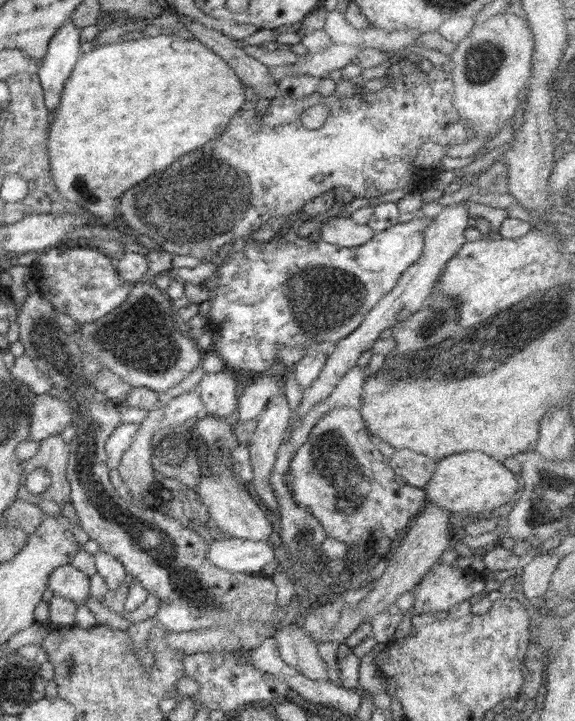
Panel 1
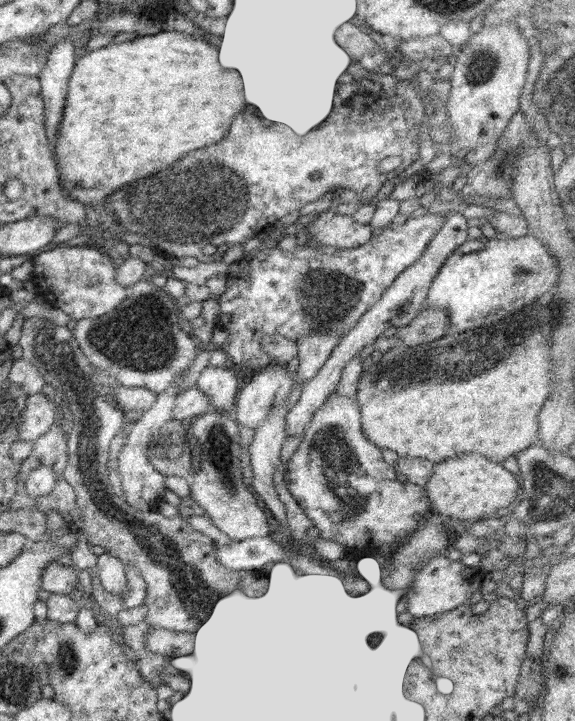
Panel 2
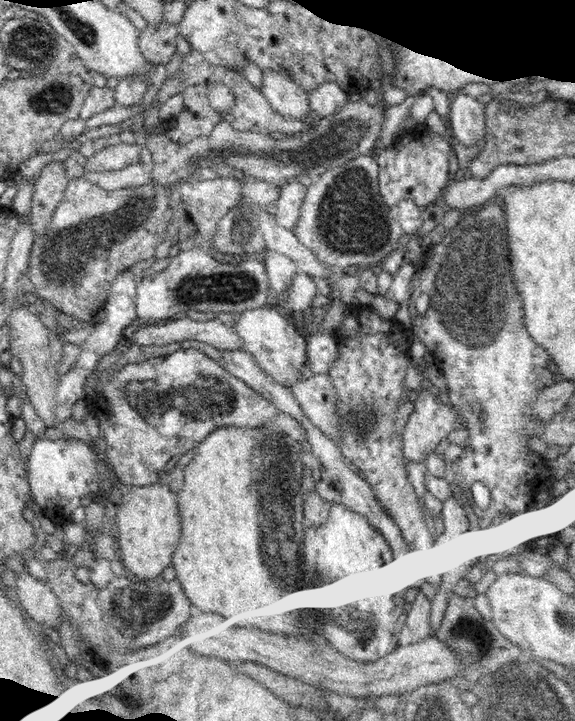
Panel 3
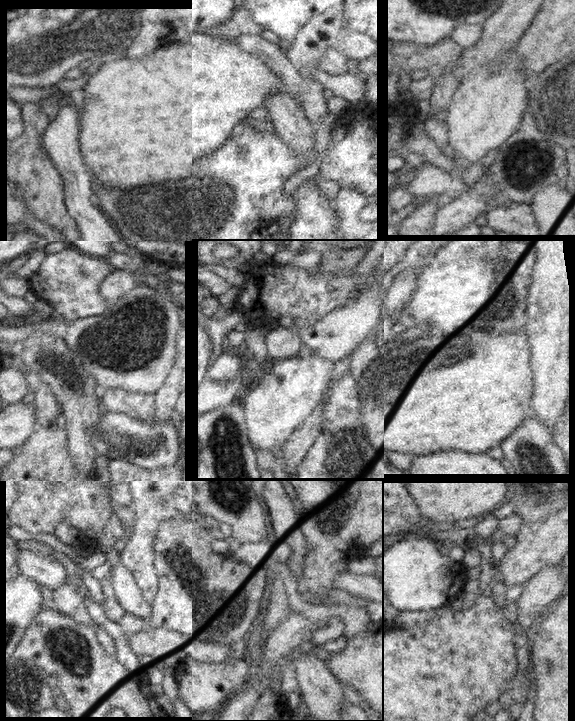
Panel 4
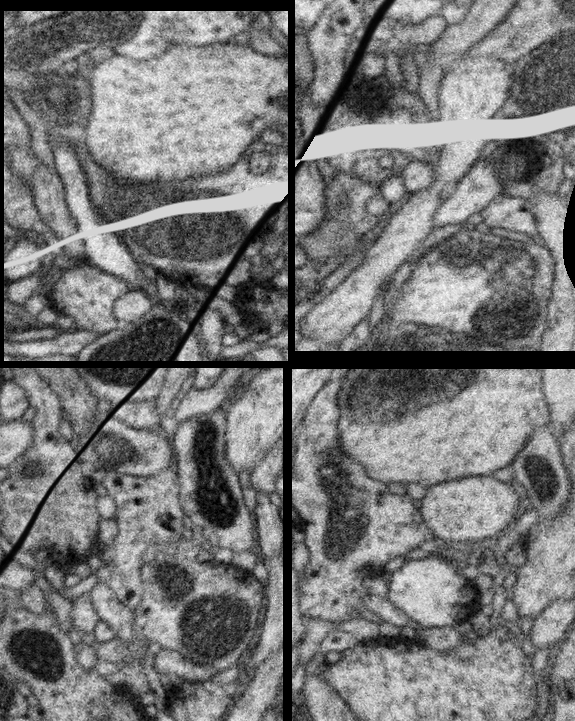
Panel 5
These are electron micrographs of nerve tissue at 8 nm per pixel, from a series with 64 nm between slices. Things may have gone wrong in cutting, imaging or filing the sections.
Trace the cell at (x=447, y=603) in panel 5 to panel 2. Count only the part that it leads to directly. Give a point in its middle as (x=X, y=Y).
(x=441, y=585)

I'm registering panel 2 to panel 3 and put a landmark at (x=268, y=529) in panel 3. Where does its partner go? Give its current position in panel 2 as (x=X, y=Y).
(x=451, y=371)

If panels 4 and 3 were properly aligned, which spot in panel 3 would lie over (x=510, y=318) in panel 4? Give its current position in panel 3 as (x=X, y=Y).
(x=302, y=619)

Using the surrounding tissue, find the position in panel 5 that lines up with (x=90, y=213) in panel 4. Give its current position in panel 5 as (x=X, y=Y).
(x=93, y=216)

